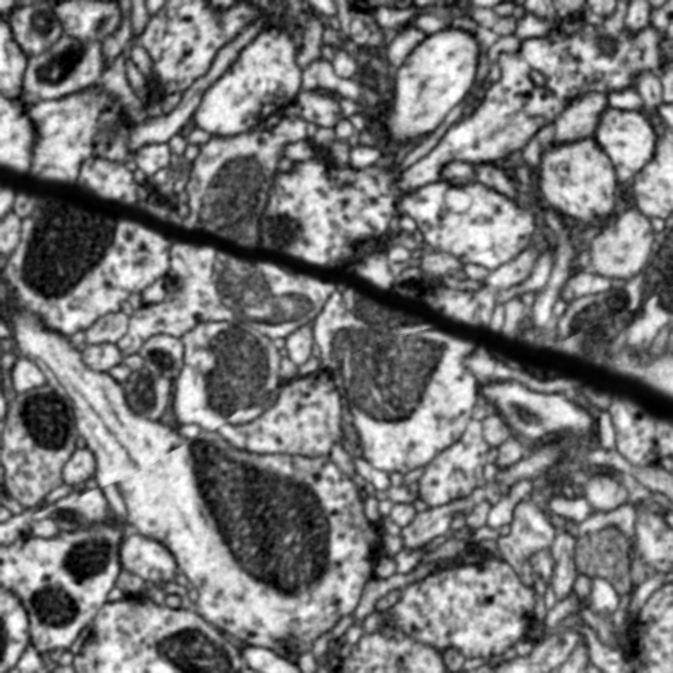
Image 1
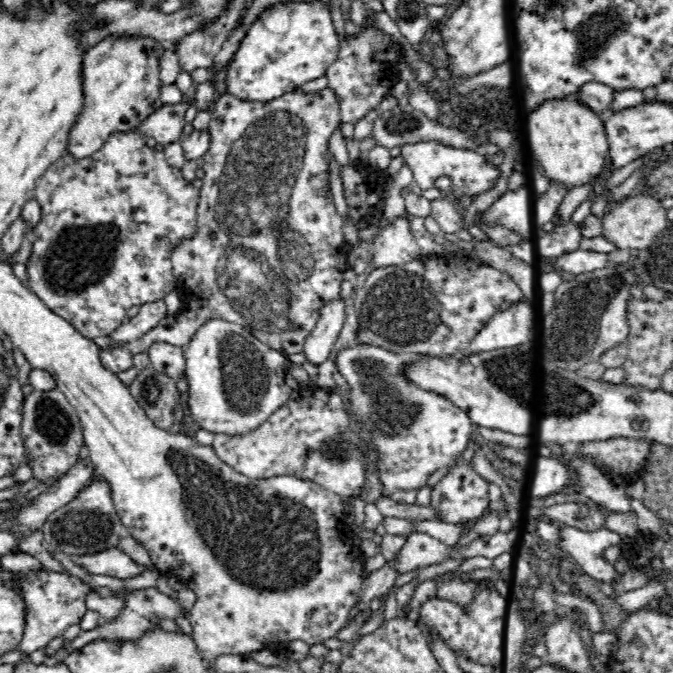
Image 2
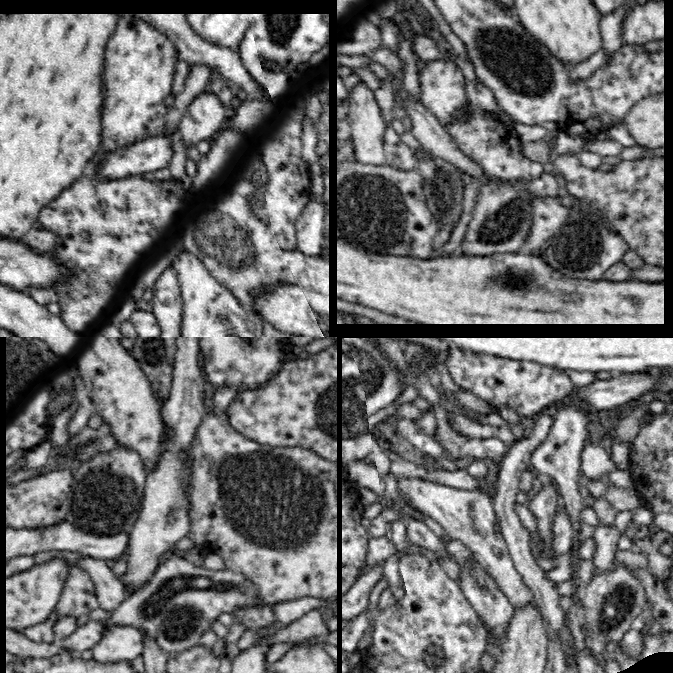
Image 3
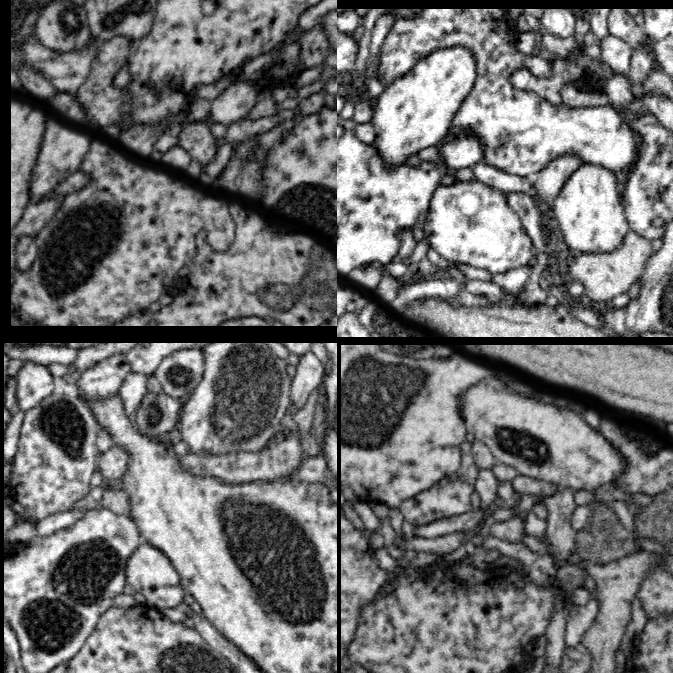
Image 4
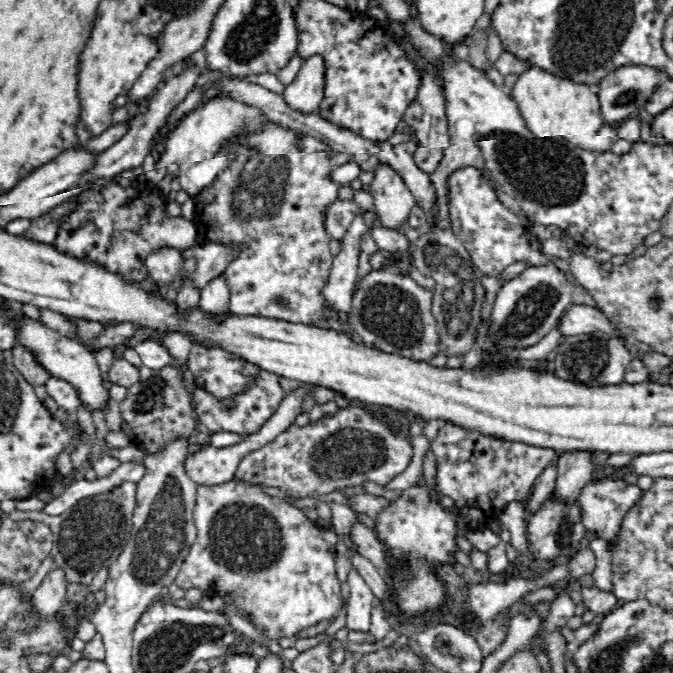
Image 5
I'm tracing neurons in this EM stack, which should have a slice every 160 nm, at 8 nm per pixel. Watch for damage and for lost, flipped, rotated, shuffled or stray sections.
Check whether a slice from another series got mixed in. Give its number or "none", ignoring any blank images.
none

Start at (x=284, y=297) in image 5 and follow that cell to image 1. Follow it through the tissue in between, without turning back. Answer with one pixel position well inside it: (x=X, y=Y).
(x=255, y=270)

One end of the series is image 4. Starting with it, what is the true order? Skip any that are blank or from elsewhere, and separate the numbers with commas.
4, 1, 2, 3, 5

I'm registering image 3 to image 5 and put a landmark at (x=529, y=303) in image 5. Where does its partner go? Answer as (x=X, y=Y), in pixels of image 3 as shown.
(x=514, y=201)

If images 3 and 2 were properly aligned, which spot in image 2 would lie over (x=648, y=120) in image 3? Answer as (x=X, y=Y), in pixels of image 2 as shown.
(x=649, y=218)

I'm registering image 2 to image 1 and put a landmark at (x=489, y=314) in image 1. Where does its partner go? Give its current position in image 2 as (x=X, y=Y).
(x=523, y=286)

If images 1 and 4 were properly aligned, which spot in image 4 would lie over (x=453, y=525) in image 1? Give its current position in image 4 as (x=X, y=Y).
(x=444, y=550)

